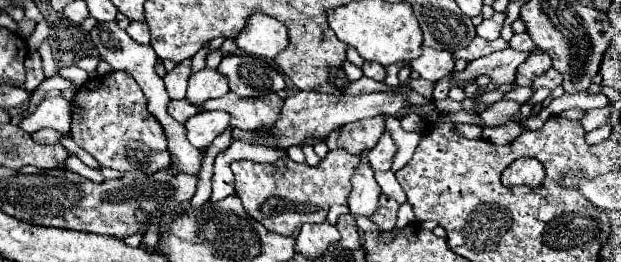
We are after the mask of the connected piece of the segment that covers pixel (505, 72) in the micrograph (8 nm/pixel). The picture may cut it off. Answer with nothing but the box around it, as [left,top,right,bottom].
[450,47,530,85]

